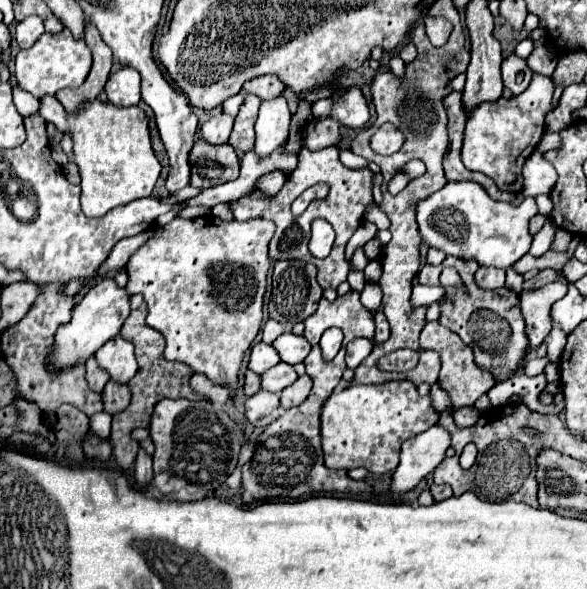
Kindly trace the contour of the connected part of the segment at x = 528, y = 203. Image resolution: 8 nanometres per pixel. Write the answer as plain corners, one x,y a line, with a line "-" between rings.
451,181
437,193
421,199
415,211
419,235
429,247
459,259
475,259
481,267
507,269
531,247
533,237
527,231
527,223
537,213
537,205
535,197
525,197
519,207
513,207
511,203
493,201
479,183

